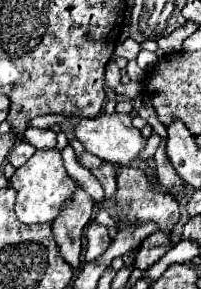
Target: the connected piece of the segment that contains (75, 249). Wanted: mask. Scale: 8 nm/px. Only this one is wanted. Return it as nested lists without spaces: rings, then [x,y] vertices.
[[[80,187],[72,195],[72,199],[60,211],[60,217],[52,223],[54,241],[60,249],[60,255],[72,269],[80,267],[82,253],[82,233],[86,223],[90,221],[94,211],[94,201]]]

